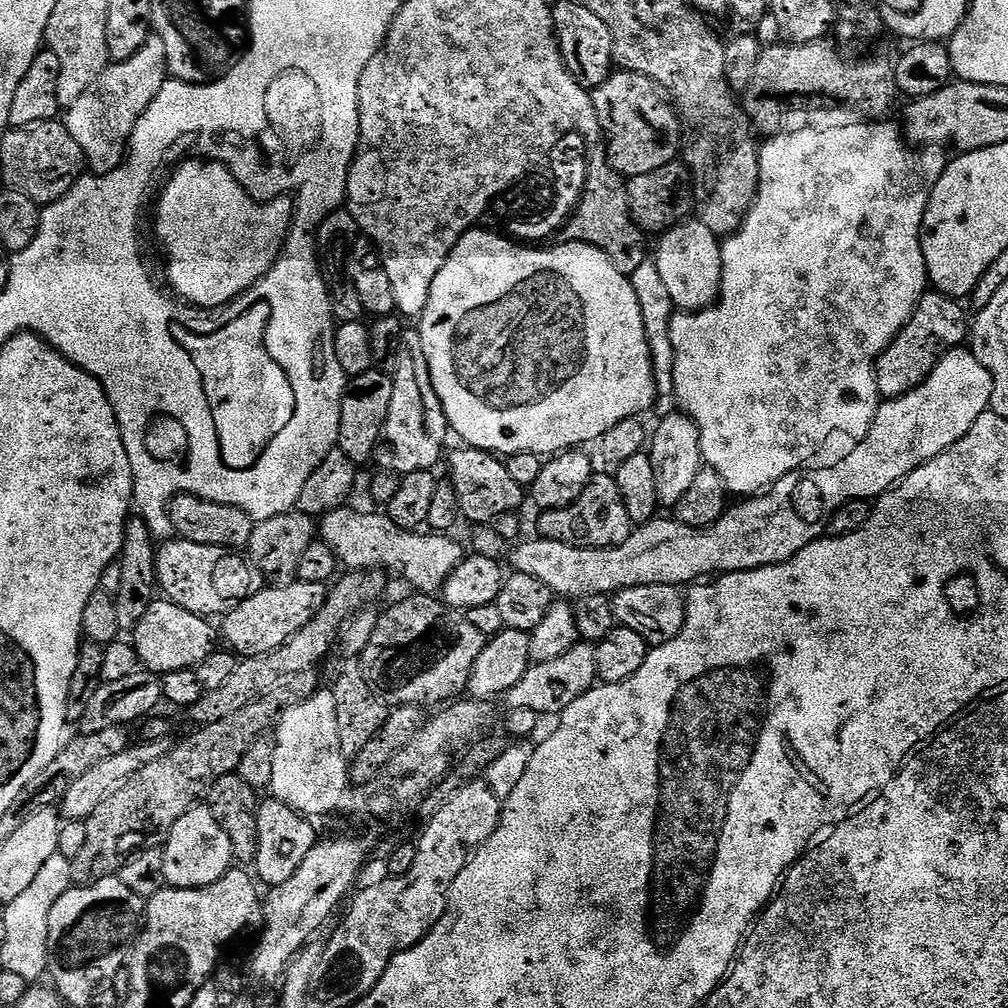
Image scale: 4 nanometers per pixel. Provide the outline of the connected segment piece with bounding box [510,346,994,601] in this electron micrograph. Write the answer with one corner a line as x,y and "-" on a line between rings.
967,347
955,348
938,362
938,366
934,366
930,378
926,378
922,386
910,390
910,394
881,403
870,426
867,441
851,454
847,463
839,463
830,470
821,469
815,473
786,474
786,478
772,485
767,492
733,503
724,511
722,518
718,518
718,522
714,522
709,528
686,526
675,518
657,518
649,524
639,525
632,531
630,538
626,538
626,542
613,548
575,548
543,538
528,541
525,539
515,545
510,556
510,564
513,564
511,567
517,572
538,578
538,582
546,582
546,586
557,597
578,601
586,594
608,596
634,586
651,584
685,586
684,584
691,585
701,578
711,577
708,576
711,572
749,572
755,568
781,564
794,558
815,540
821,539
828,532
830,518
846,502
875,501
884,492
895,488
911,472
918,470
918,466
930,462
930,458
938,458
938,454
952,448
954,442
966,438
970,426
974,426
974,422
978,422
978,418
982,418
982,414
991,409
993,394
994,382
990,378
990,370
986,370
986,366
982,366
982,362
978,362
976,355

